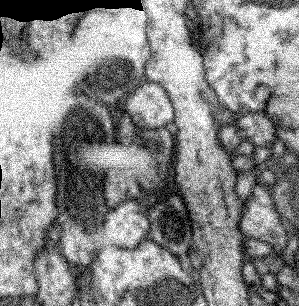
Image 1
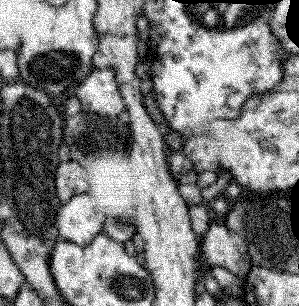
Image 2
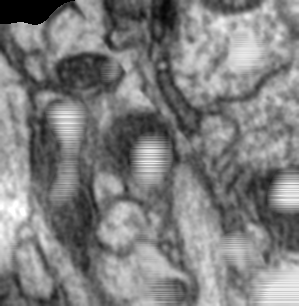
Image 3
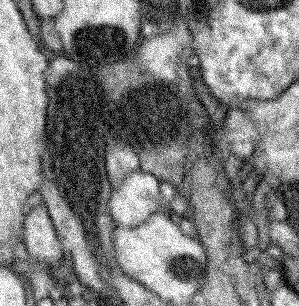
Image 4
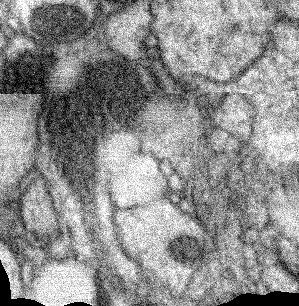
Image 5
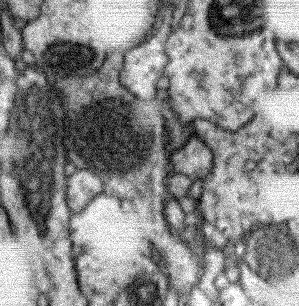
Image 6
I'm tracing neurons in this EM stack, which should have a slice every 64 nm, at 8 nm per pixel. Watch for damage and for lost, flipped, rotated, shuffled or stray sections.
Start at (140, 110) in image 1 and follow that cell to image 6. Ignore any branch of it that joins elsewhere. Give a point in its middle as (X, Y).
(143, 66)

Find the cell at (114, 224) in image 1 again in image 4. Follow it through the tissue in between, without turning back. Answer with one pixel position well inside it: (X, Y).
(139, 196)

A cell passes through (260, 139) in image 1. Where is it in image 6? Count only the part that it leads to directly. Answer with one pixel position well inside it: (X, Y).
(196, 160)

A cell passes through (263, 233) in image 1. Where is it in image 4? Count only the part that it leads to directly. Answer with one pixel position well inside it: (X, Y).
(283, 234)

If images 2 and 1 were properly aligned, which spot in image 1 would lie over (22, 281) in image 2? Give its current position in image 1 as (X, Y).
(75, 290)

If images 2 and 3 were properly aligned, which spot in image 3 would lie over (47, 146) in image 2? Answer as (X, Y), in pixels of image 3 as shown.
(80, 150)

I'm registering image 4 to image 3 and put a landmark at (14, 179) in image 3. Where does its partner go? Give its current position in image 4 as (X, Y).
(28, 146)

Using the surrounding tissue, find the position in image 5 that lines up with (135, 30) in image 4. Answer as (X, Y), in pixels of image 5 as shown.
(95, 9)

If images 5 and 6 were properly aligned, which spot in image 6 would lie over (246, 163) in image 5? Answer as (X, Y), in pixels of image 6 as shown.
(206, 209)

